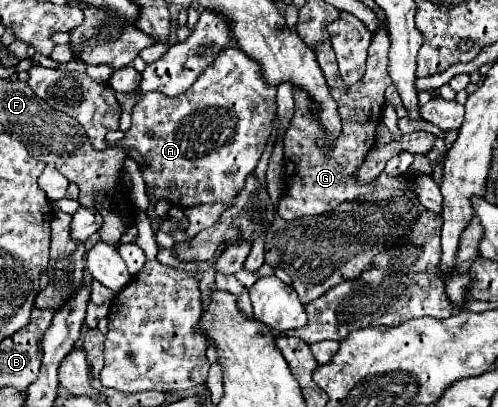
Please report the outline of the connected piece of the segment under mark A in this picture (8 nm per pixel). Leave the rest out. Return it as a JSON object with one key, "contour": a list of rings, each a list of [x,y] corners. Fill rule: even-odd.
{"contour":[[[225,48],[221,50],[219,58],[215,58],[213,66],[209,66],[209,70],[197,78],[185,96],[171,100],[159,92],[141,94],[131,112],[131,128],[125,132],[125,138],[119,144],[133,146],[147,160],[143,180],[155,200],[167,198],[179,208],[229,200],[233,194],[237,194],[237,190],[243,188],[245,178],[255,170],[267,146],[277,110],[275,92],[277,90],[271,86],[265,86],[261,68],[255,60],[247,58],[237,48]]]}

